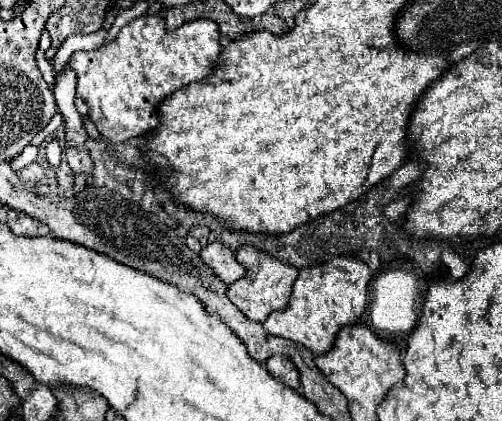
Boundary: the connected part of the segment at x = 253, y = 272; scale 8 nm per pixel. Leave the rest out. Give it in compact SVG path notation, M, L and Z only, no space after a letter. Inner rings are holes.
M254 245L238 247L236 259L240 259L240 263L246 267L246 275L228 287L228 297L244 315L248 315L252 321L262 323L272 311L284 309L288 305L292 285L298 277L298 269L288 263L280 263L276 257L256 249Z

